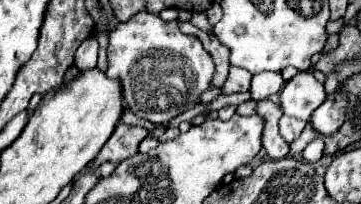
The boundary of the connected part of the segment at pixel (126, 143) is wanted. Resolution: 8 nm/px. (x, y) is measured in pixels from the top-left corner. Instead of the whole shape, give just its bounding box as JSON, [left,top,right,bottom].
[87,122,149,170]

